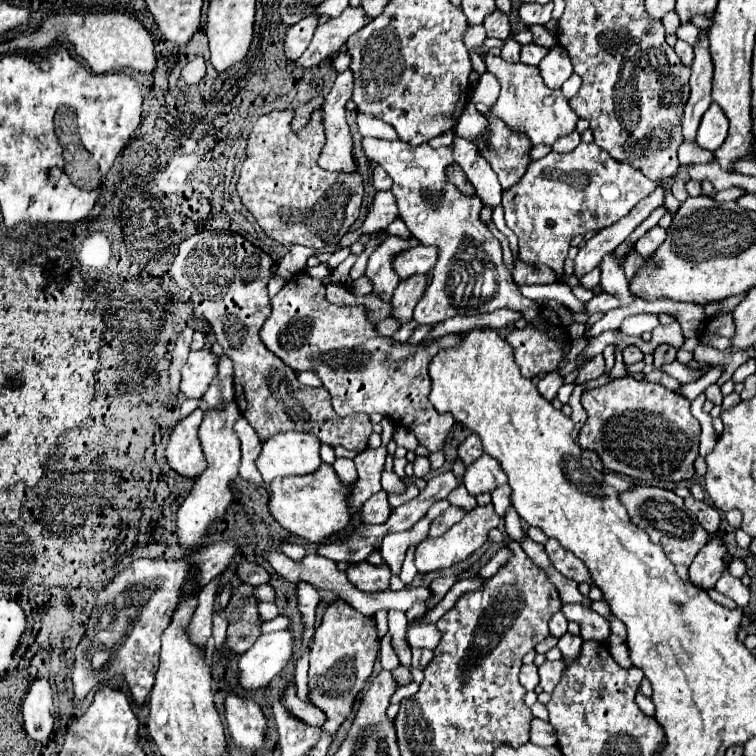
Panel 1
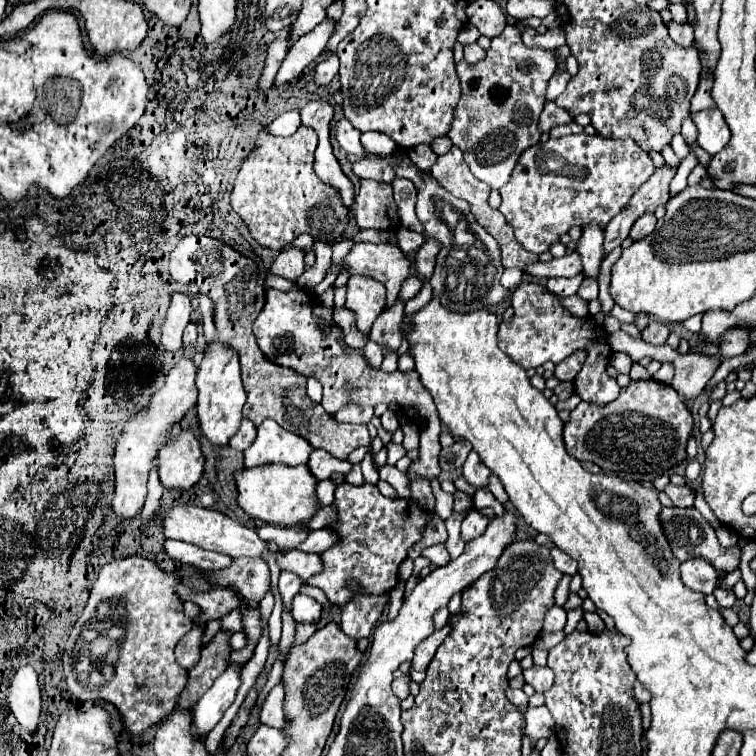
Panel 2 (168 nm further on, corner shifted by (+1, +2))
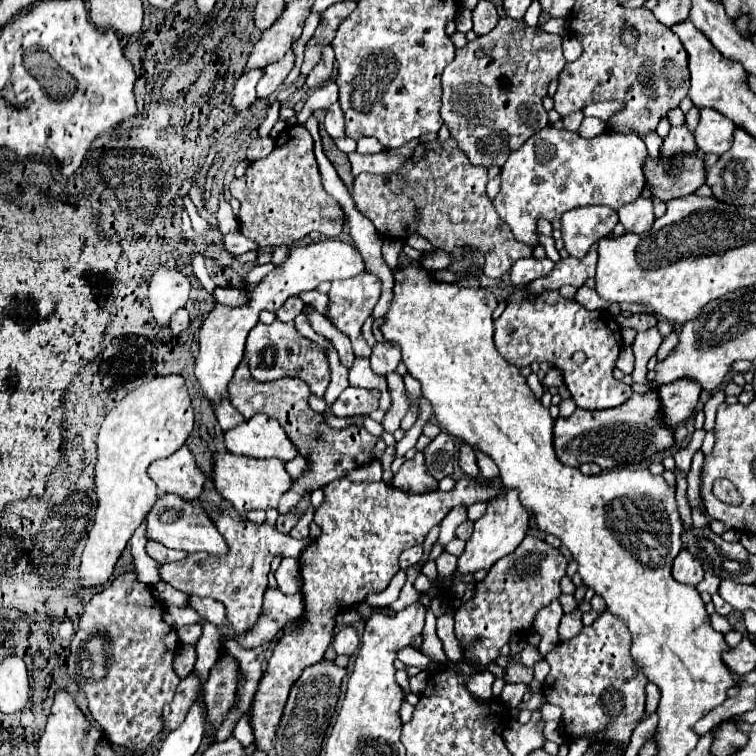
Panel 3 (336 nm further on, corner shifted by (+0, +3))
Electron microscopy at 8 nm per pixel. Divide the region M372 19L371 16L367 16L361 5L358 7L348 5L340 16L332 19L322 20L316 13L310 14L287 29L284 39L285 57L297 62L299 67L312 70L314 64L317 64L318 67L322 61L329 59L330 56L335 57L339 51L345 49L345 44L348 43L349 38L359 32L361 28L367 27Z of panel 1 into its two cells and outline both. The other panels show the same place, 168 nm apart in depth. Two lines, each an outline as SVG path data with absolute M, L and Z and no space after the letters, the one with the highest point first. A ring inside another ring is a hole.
M348 5L340 16L326 18L317 25L310 45L295 62L299 67L309 70L314 69L312 67L314 64L320 66L322 61L329 59L330 56L335 57L339 51L345 49L349 38L361 28L367 27L372 19L371 16L367 16L361 5L358 7Z
M316 13L310 14L287 29L284 39L284 51L287 59L296 61L304 54L320 22L322 19Z

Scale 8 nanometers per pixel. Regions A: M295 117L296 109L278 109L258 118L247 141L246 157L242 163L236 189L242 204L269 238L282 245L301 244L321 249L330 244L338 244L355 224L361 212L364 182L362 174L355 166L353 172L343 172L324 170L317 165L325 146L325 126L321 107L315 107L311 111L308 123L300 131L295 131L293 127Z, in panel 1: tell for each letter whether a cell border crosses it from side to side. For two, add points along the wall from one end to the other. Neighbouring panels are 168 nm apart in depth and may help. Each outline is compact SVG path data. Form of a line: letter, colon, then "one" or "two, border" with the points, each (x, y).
A: one

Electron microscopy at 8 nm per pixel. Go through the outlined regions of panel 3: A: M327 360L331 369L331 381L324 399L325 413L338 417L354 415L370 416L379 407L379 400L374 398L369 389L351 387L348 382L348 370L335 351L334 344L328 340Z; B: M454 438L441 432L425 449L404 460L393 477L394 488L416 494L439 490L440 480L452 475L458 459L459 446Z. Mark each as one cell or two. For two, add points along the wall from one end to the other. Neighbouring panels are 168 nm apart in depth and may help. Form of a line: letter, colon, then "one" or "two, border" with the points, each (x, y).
A: two, border (349, 386), (331, 405), (332, 414)
B: two, border (423, 449), (424, 464), (438, 482)

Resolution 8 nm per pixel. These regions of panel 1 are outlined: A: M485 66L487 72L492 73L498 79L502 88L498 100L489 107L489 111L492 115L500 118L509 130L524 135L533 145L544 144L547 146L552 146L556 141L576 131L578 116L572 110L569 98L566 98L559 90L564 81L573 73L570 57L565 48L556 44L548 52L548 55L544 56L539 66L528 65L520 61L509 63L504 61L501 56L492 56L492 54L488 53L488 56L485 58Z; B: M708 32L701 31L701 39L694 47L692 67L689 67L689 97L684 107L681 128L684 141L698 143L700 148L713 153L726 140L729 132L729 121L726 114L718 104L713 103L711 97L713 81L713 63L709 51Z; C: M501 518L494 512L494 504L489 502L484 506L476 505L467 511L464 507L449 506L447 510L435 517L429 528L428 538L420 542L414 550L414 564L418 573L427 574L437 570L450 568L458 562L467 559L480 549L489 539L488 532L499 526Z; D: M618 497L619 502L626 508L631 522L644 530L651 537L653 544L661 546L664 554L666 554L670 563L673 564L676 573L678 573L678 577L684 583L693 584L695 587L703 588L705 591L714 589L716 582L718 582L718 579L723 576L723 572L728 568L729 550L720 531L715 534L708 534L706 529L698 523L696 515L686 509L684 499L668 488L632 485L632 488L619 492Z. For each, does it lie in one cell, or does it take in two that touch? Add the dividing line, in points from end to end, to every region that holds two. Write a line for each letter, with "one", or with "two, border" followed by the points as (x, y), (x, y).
A: two, border (539, 66), (539, 72), (543, 81), (558, 89)
B: two, border (713, 103), (701, 116), (695, 137), (696, 142)
C: two, border (468, 511), (460, 521), (454, 523), (441, 535), (428, 537)
D: two, border (709, 534), (706, 542), (695, 554), (688, 568), (688, 578), (692, 583)

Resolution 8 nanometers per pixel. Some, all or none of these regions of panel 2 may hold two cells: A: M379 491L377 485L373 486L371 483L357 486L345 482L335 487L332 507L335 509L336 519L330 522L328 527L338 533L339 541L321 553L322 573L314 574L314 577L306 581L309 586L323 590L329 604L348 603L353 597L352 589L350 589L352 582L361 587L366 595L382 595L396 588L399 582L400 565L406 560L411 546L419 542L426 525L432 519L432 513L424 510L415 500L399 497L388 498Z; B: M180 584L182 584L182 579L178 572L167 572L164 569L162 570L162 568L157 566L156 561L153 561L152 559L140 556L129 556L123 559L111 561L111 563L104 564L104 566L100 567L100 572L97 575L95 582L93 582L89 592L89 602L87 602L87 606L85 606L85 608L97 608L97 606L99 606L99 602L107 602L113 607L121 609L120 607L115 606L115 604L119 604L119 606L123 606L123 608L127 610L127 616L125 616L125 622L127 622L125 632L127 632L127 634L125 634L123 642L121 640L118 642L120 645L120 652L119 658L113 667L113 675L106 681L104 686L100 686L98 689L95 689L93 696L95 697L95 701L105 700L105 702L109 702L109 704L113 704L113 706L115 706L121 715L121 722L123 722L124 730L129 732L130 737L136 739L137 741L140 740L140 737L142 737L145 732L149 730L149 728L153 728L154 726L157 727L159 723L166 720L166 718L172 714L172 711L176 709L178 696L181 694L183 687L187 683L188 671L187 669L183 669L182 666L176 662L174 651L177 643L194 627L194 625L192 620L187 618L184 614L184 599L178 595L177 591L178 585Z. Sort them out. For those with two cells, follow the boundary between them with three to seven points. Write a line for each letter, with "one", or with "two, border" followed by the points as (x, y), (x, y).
A: one
B: one

